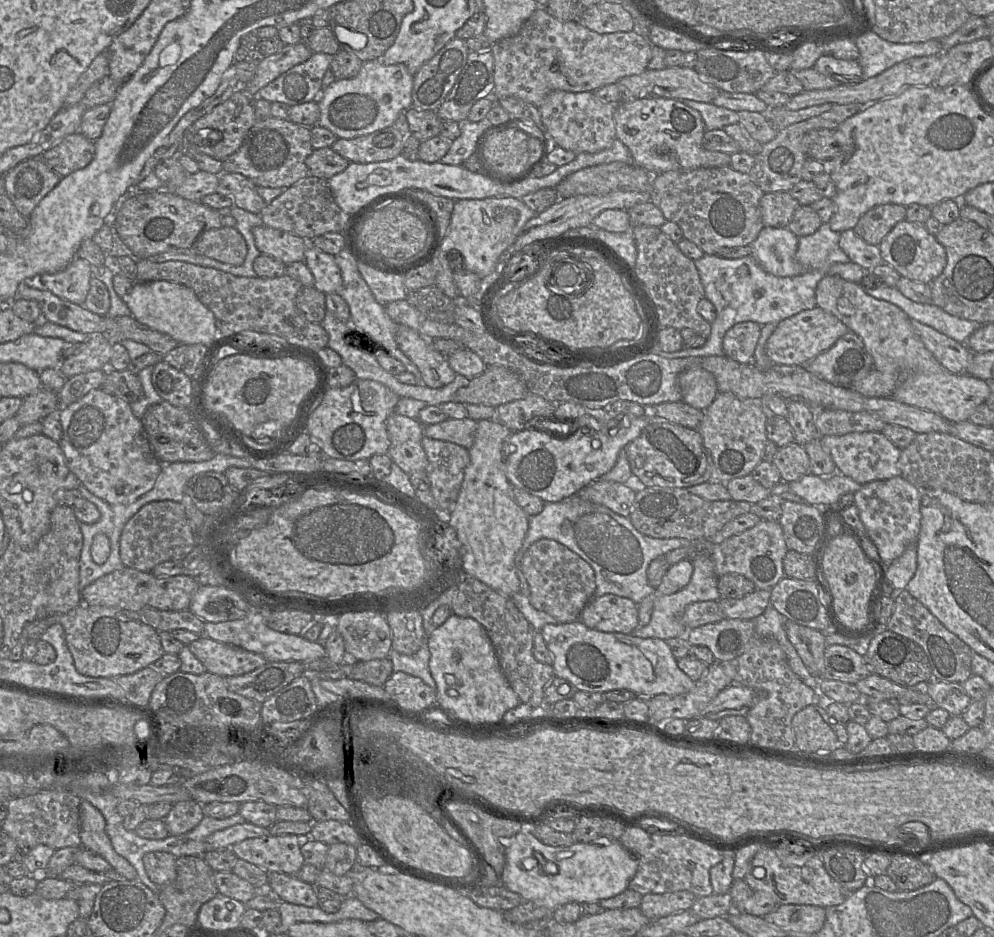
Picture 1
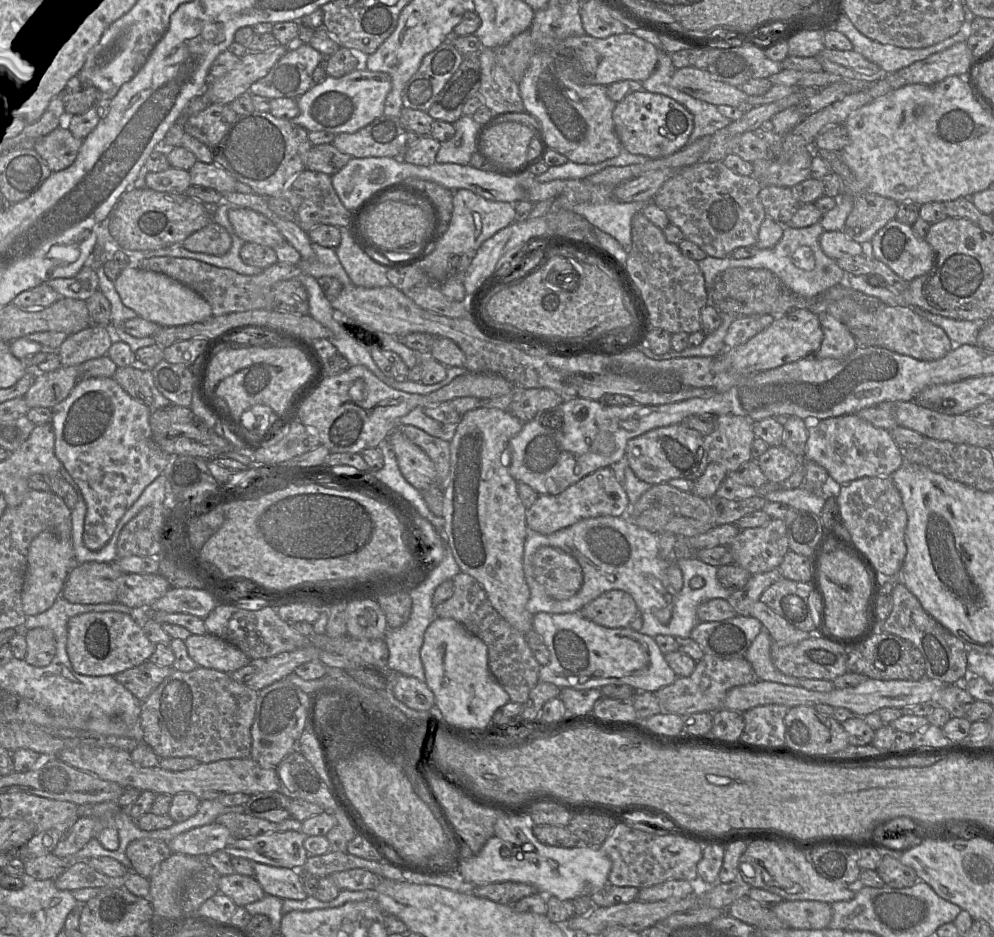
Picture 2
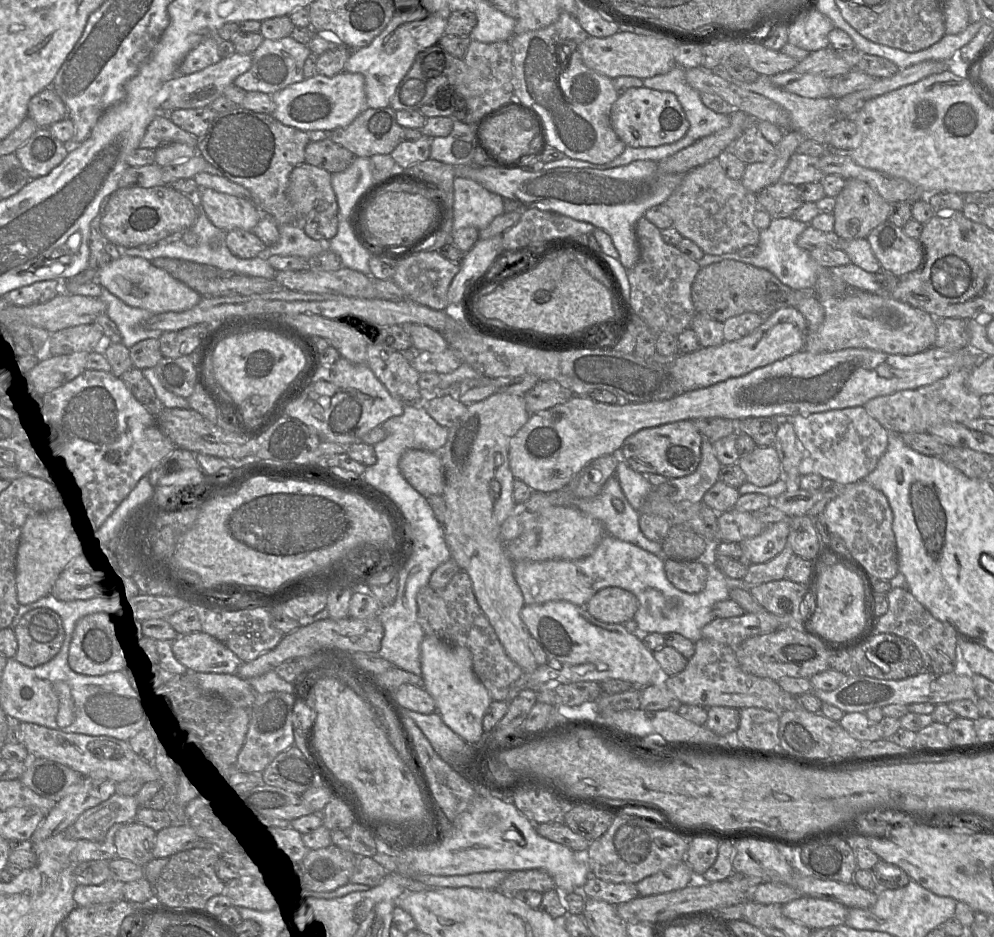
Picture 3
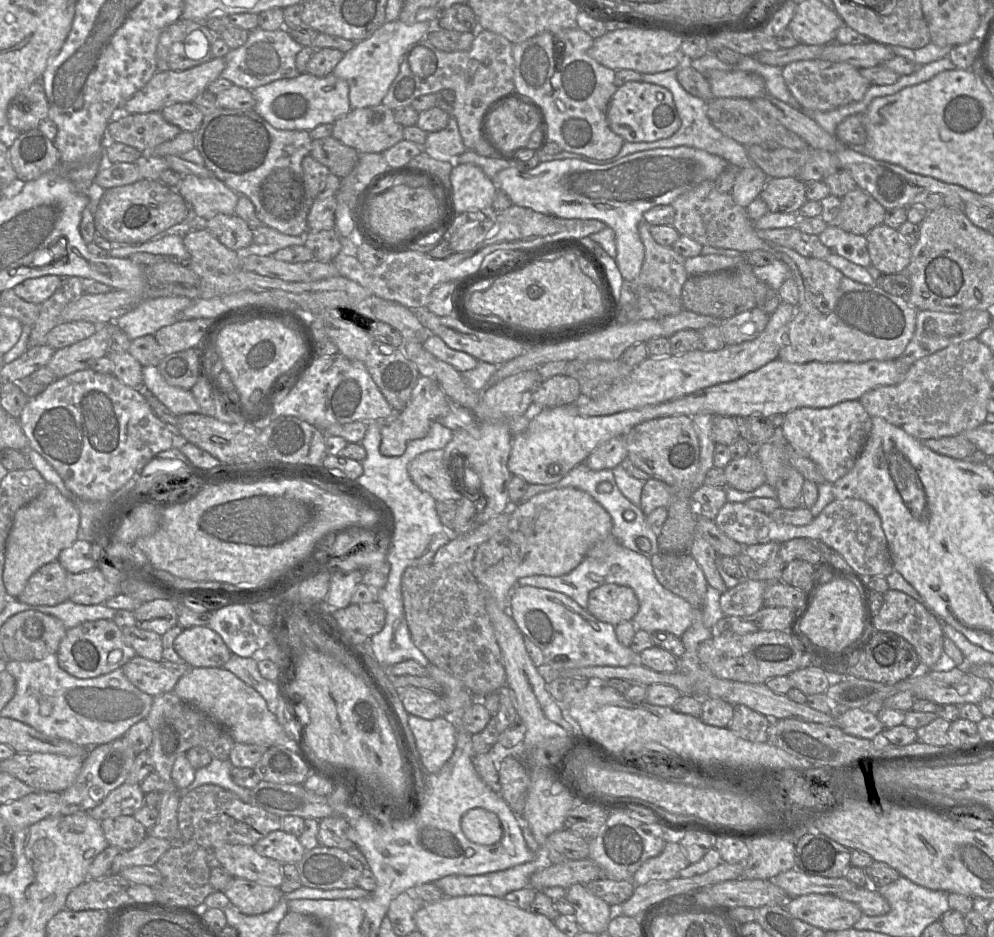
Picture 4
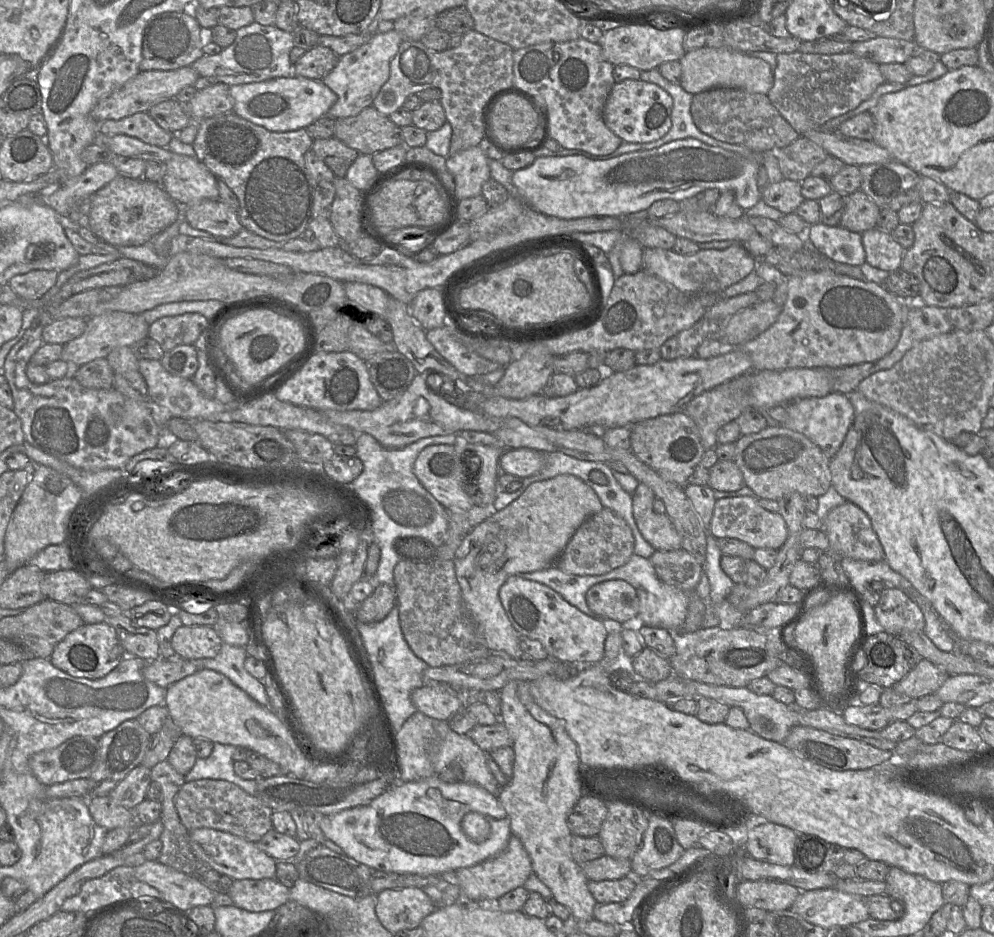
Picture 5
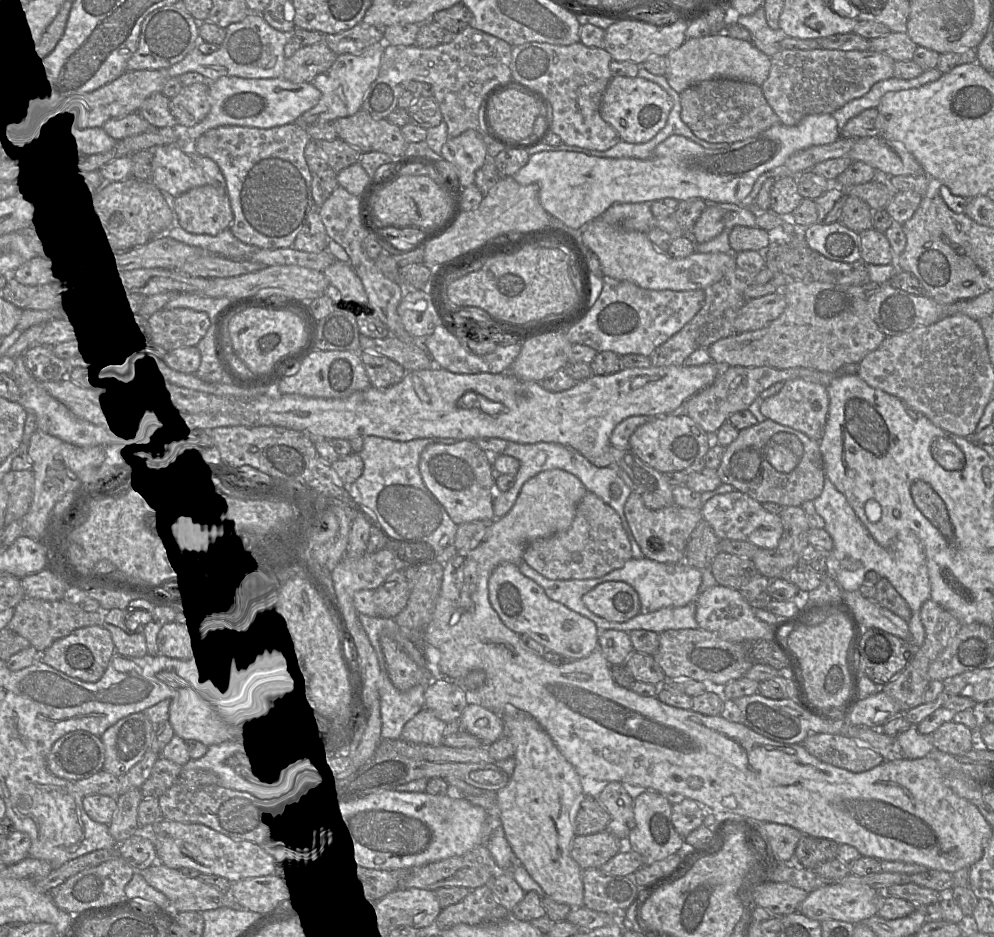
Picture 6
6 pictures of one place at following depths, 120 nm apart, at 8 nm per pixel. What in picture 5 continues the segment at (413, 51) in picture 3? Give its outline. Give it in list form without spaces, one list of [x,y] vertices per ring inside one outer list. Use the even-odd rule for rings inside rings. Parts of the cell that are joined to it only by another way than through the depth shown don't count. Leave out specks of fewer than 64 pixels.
[[[394,29],[385,33],[378,32],[369,42],[340,56],[333,70],[322,79],[323,83],[338,96],[326,116],[334,119],[353,117],[371,106],[381,87],[389,79],[390,62],[403,41],[402,35]]]

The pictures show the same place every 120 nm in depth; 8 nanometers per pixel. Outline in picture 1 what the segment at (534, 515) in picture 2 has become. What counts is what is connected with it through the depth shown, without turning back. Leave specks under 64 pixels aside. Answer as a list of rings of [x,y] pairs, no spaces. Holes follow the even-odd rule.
[[[597,479],[576,493],[581,499],[603,505],[613,512],[629,517],[636,492],[623,483]]]

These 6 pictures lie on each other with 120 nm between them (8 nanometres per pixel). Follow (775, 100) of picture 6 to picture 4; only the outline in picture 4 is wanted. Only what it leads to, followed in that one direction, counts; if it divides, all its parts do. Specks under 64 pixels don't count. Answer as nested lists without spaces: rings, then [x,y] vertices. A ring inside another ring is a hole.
[[[821,59],[791,62],[782,68],[782,75],[789,91],[804,110],[827,112],[858,102],[871,86],[856,67]]]

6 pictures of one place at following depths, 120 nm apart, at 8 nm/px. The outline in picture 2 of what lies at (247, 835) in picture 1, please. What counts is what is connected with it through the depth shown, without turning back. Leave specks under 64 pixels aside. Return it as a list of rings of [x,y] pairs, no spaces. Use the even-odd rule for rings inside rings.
[[[212,823],[183,832],[167,845],[174,854],[199,857],[209,856],[216,851],[225,851],[225,848],[234,841],[236,840],[228,828]]]

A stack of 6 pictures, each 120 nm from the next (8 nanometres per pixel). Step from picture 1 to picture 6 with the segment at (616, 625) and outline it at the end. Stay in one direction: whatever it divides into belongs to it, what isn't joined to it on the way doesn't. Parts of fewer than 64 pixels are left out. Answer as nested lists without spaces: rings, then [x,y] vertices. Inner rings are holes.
[[[608,581],[583,596],[585,606],[608,622],[623,623],[641,614],[636,590],[626,582]]]

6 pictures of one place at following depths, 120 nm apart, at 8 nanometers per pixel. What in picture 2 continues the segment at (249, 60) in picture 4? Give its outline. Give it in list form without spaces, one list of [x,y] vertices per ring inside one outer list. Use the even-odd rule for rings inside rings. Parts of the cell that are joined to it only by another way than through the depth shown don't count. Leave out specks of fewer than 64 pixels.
[[[296,43],[289,47],[266,76],[250,86],[248,92],[268,99],[297,100],[314,85],[313,72],[325,59],[309,43]]]

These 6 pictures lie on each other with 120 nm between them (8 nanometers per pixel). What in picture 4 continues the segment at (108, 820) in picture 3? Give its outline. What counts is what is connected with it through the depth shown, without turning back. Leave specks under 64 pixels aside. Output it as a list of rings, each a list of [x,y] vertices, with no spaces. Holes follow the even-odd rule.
[[[126,782],[111,791],[97,807],[86,811],[97,821],[119,816],[133,816],[144,805],[145,794],[140,784]]]

